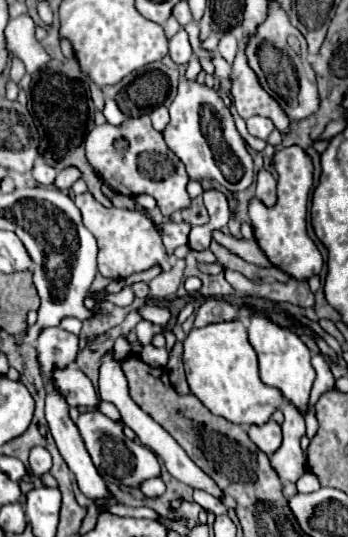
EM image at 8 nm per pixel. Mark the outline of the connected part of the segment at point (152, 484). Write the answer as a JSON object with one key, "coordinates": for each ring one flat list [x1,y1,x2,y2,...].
{"coordinates":[[148,479,142,483,142,493,146,497,160,497,166,491,166,485,162,479]]}

